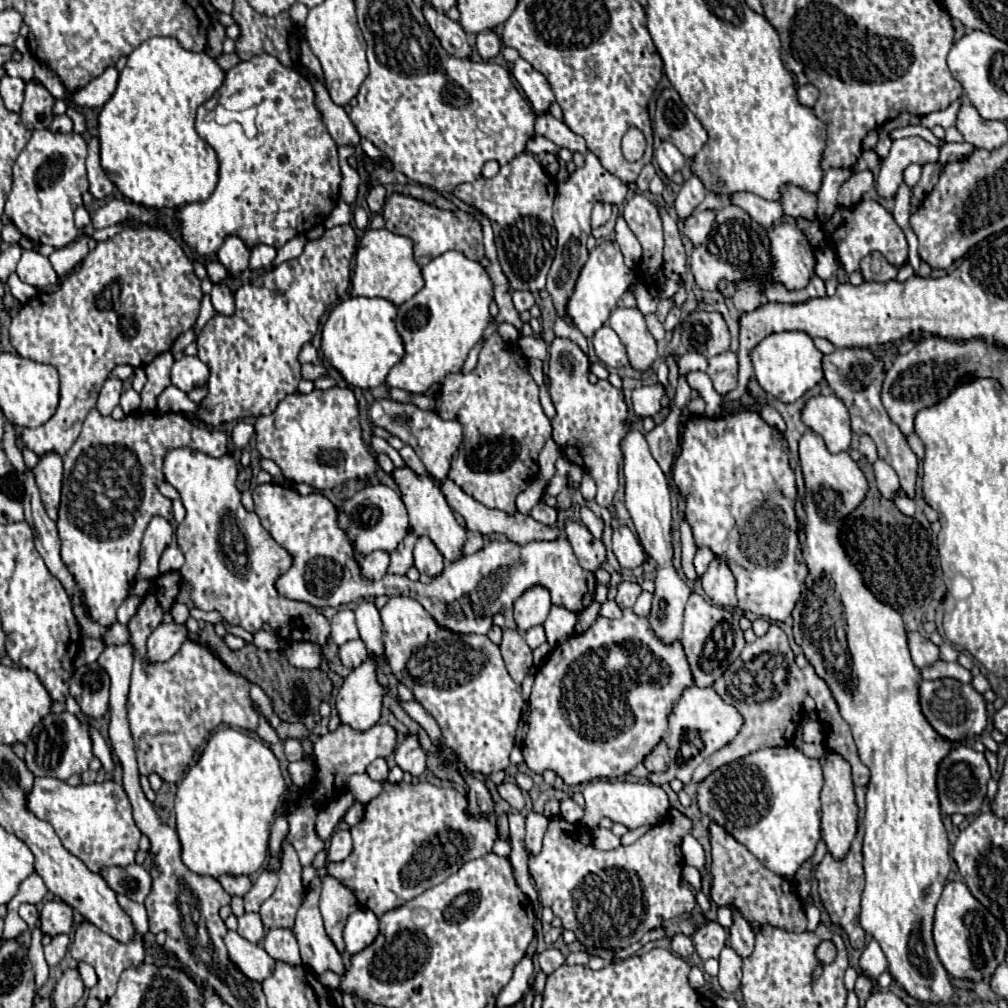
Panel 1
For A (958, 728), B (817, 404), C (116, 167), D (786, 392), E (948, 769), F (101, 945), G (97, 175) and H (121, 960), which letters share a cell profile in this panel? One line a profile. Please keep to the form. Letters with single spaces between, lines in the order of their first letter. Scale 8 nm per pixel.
A
B
C
D
E
F H
G

